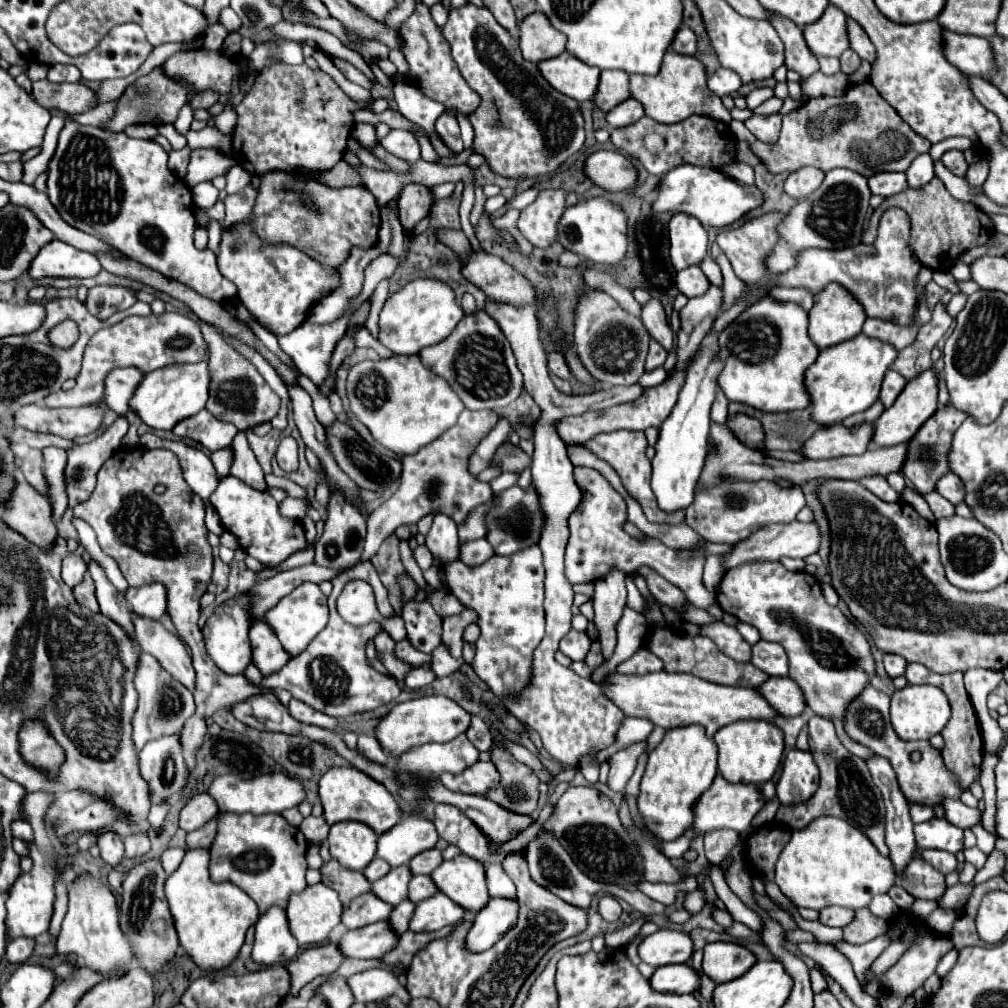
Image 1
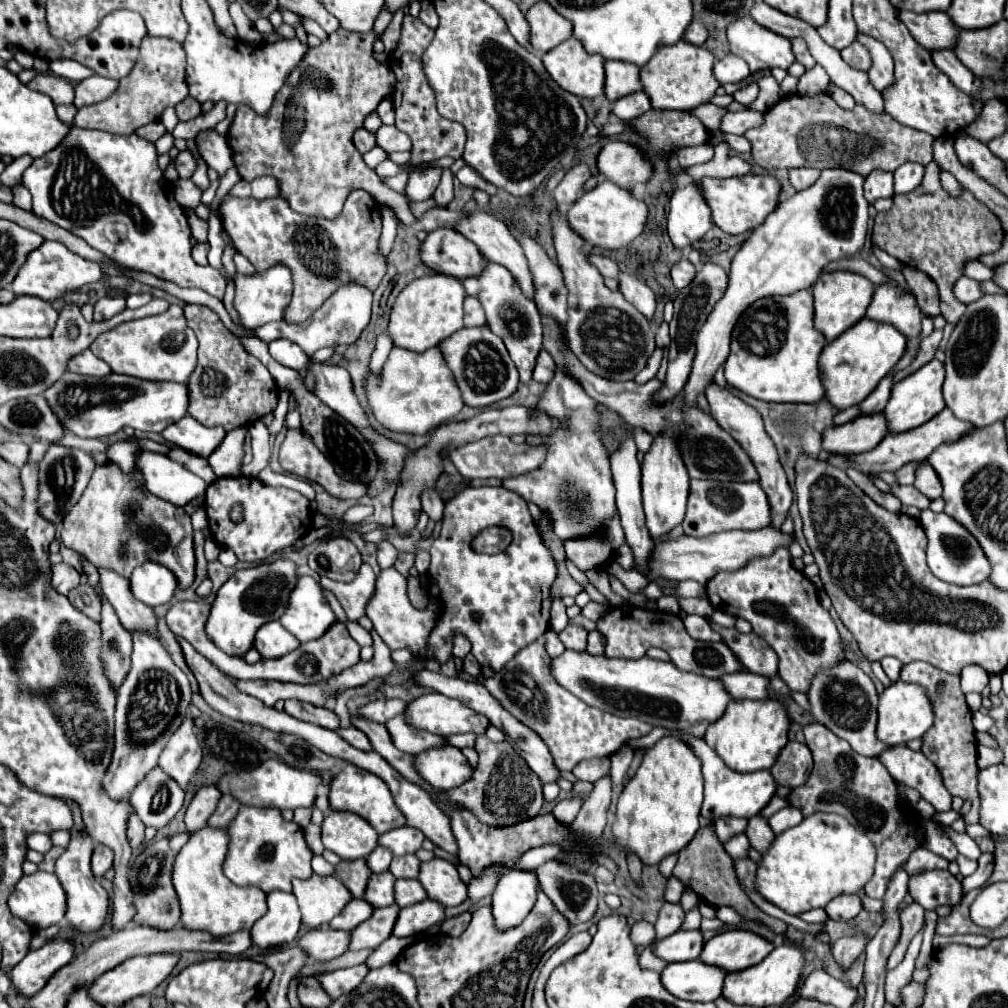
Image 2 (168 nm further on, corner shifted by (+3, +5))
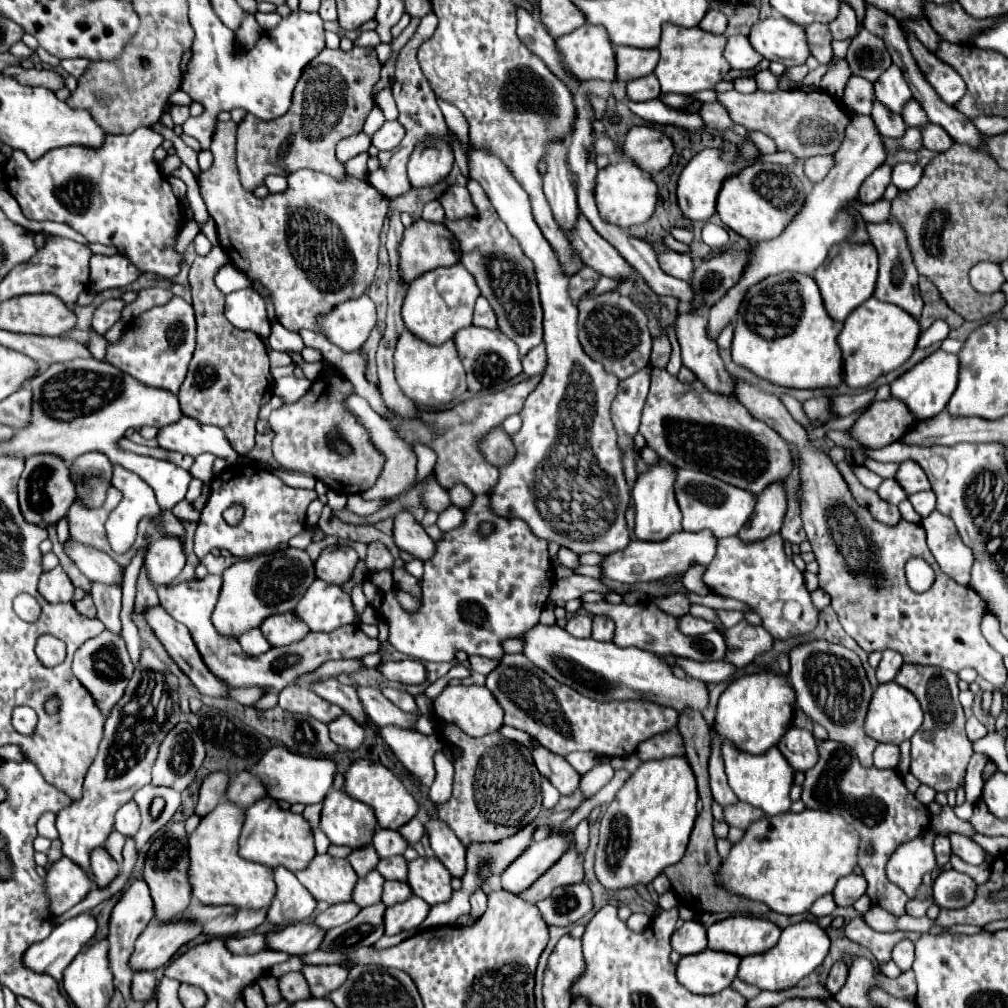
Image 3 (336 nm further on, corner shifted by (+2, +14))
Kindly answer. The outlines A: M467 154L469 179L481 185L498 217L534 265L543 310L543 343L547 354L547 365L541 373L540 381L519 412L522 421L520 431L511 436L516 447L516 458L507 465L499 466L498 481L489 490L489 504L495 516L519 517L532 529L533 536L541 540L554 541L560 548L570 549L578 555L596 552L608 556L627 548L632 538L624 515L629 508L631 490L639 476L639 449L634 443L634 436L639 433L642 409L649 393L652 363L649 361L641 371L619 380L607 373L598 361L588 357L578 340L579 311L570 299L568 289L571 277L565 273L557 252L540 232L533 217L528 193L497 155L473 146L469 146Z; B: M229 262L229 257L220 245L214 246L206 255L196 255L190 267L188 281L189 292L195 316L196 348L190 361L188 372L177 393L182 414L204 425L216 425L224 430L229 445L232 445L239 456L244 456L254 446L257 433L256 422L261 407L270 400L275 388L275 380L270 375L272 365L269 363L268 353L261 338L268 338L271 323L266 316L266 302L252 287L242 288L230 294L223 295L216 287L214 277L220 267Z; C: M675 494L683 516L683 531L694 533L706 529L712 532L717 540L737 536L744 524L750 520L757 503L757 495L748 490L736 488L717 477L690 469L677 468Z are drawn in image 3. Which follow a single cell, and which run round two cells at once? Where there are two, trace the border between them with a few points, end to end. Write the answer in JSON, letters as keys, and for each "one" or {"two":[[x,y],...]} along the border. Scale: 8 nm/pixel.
{"A":{"two":[[619,380],[615,397],[610,404],[610,419],[620,450],[624,478],[630,490]]},"B":{"two":[[225,295],[223,310],[225,318],[238,328],[252,330],[261,337]]},"C":"one"}

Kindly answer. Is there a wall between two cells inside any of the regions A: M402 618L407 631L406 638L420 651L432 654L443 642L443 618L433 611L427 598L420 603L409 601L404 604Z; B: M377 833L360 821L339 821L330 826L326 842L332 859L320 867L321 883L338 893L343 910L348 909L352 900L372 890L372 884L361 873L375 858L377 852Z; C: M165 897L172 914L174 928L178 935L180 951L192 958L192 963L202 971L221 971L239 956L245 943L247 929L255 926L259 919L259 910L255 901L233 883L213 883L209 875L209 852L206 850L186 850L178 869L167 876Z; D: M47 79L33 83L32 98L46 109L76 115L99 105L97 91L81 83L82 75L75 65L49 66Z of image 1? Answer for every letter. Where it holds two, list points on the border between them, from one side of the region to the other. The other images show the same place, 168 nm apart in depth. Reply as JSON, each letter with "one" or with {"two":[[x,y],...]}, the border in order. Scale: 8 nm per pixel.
{"A":"one","B":{"two":[[332,858],[343,866],[360,872]]},"C":"one","D":{"two":[[47,78],[54,82],[79,82]]}}

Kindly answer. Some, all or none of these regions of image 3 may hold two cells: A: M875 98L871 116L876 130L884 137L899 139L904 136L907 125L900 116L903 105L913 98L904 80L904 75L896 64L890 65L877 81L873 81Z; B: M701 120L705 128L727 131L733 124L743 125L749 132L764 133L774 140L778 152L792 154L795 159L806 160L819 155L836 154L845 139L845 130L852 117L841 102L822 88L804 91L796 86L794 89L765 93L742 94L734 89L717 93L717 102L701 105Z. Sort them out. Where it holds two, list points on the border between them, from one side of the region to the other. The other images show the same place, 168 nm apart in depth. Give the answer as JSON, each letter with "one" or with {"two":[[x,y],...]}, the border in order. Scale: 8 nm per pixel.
{"A":{"two":[[874,99],[877,99],[885,107],[899,115]]},"B":{"two":[[717,102],[727,110],[734,123]]}}

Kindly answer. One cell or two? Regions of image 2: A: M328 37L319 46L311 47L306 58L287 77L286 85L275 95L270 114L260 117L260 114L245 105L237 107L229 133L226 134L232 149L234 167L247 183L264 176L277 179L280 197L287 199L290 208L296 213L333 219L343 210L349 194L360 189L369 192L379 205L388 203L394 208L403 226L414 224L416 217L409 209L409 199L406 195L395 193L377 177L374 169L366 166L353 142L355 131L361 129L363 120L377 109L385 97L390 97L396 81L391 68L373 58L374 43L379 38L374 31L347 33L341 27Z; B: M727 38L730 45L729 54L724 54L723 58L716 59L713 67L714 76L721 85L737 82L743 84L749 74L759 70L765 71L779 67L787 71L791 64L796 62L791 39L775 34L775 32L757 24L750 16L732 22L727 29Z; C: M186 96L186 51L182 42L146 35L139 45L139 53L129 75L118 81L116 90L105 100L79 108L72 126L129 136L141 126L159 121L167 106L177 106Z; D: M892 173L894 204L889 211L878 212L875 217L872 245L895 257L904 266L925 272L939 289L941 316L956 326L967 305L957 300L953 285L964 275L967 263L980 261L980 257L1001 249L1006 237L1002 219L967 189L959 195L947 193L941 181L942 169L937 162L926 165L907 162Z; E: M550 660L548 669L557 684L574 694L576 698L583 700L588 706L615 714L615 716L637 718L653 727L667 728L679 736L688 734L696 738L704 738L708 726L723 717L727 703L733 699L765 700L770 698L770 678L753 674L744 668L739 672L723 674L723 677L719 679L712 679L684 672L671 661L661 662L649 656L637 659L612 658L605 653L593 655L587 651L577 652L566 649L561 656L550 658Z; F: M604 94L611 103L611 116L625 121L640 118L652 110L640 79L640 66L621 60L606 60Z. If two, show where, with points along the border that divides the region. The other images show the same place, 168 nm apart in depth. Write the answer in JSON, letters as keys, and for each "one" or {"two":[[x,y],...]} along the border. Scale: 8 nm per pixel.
{"A":"one","B":{"two":[[729,51],[738,55],[751,72]]},"C":"one","D":{"two":[[924,165],[920,182],[913,189],[894,195]]},"E":{"two":[[718,679],[724,689],[733,698]]},"F":{"two":[[643,91],[639,90],[628,93],[611,103]]}}

